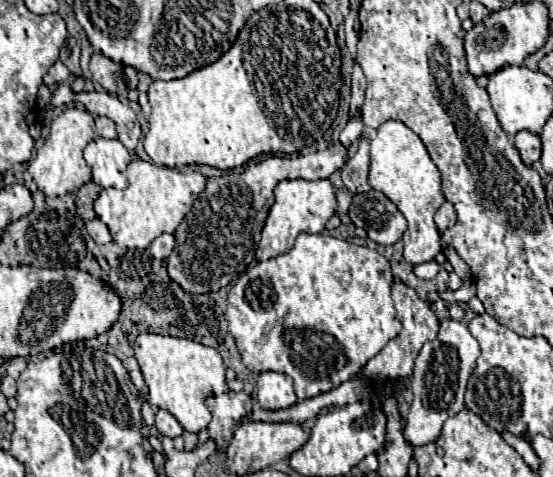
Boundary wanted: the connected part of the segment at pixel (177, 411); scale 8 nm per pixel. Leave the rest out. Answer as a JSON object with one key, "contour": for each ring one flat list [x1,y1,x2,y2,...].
{"contour":[[151,332,139,334,133,350,149,388,149,404,169,410,187,432,199,432,207,428,211,422,211,412,203,404,203,398,209,392,219,394,227,390,225,366,219,352,187,338,161,336]]}

